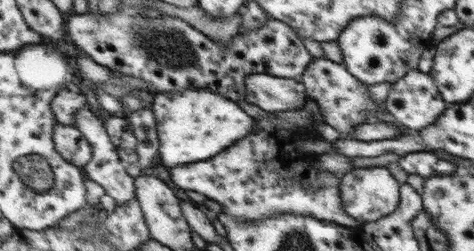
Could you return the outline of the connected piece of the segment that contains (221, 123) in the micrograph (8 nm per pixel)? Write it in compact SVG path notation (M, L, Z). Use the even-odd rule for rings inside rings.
M201 88L154 94L150 109L156 116L161 145L158 155L161 155L165 167L207 161L213 155L235 146L241 139L248 138L254 133L257 121L248 115L236 100L231 101L217 92Z

